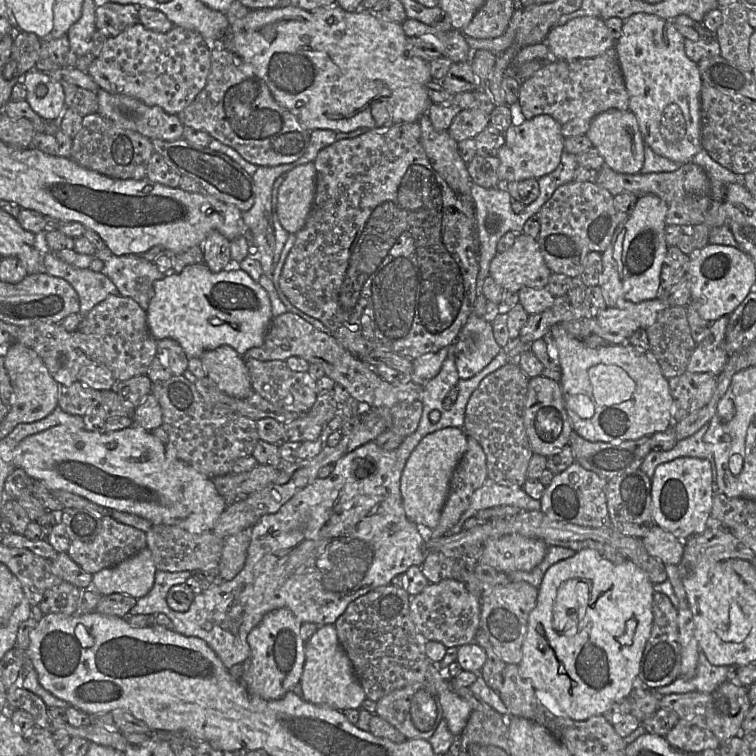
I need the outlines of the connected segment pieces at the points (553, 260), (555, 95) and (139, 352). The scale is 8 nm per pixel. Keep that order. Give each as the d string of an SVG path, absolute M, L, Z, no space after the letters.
M572 181L559 186L536 215L540 222L537 241L547 267L551 273L564 274L572 279L579 278L590 252L603 253L608 248L616 230L614 196L594 181Z
M610 48L604 53L592 58L550 58L531 77L520 81L518 102L525 118L532 119L538 115L550 115L560 124L561 133L564 138L584 135L588 131L593 118L602 112L611 109L621 111L629 110L629 95L615 48Z
M120 294L108 296L90 310L82 318L78 330L85 338L89 359L106 365L116 381L146 375L151 362L158 355L158 341L150 333L146 311L133 299Z

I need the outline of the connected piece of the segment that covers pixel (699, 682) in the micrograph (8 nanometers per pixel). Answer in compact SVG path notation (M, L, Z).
M698 644L698 666L696 675L691 679L677 678L669 685L651 689L660 695L682 694L689 692L712 693L727 680L729 666L712 665Z

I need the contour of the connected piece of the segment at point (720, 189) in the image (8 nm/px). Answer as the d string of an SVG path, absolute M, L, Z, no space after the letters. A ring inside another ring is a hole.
M702 148L691 160L691 163L704 169L710 182L711 200L724 201L727 186L731 183L742 183L742 177L714 161Z

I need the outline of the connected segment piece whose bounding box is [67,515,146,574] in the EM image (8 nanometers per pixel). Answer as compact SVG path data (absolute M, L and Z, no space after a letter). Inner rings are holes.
M109 515L101 517L101 530L94 540L71 540L68 556L88 573L115 566L146 547L146 533L118 522Z

